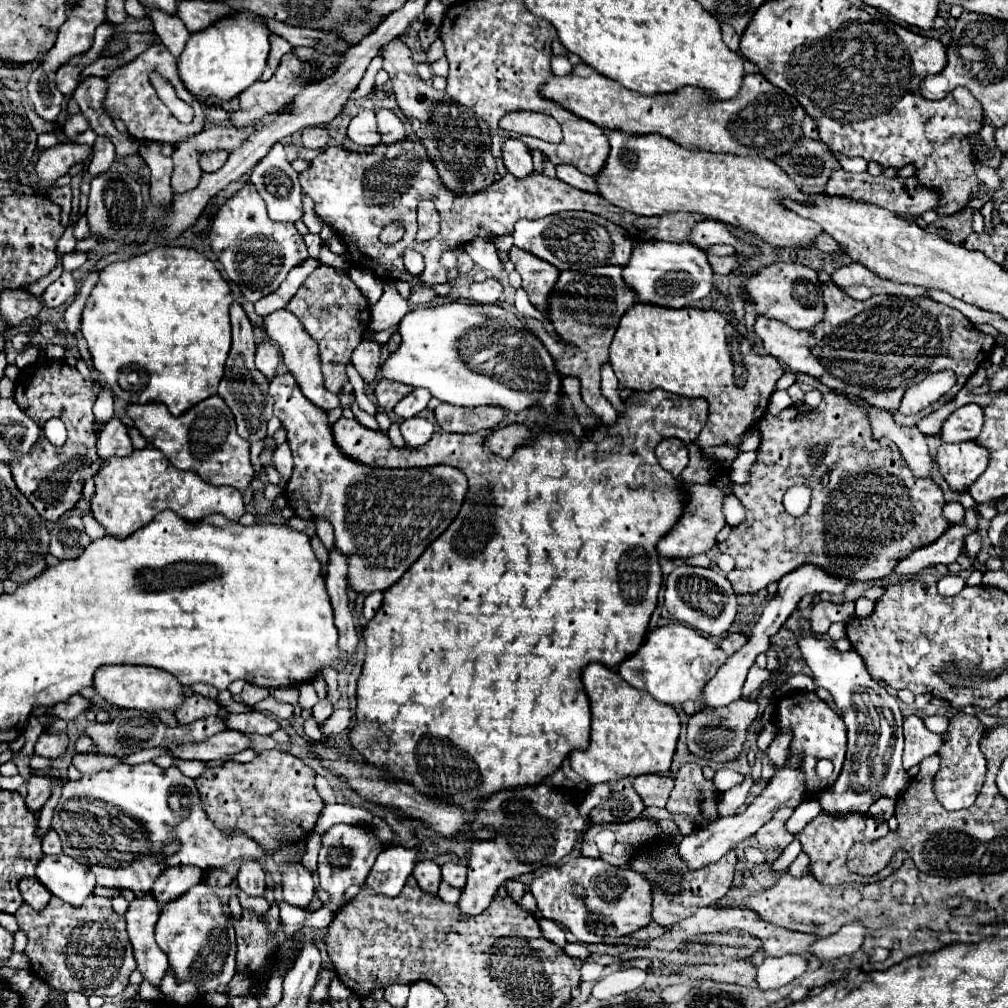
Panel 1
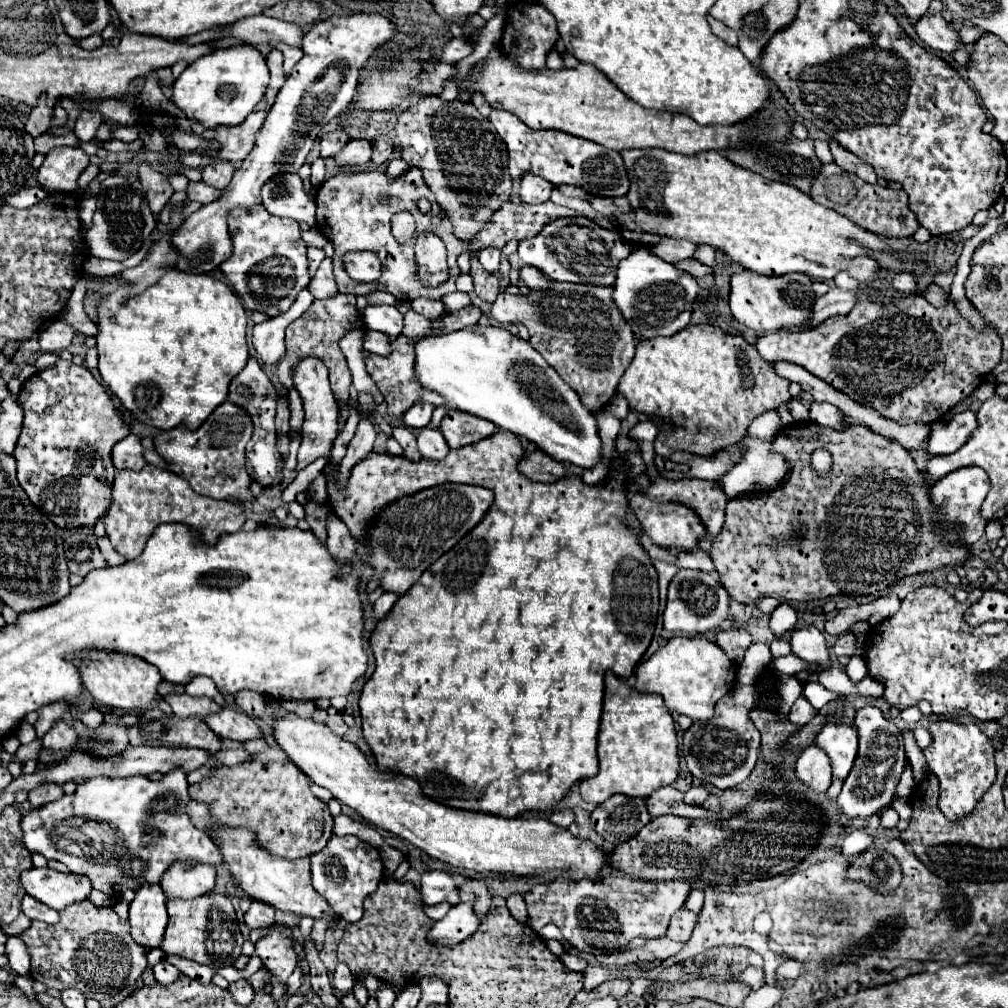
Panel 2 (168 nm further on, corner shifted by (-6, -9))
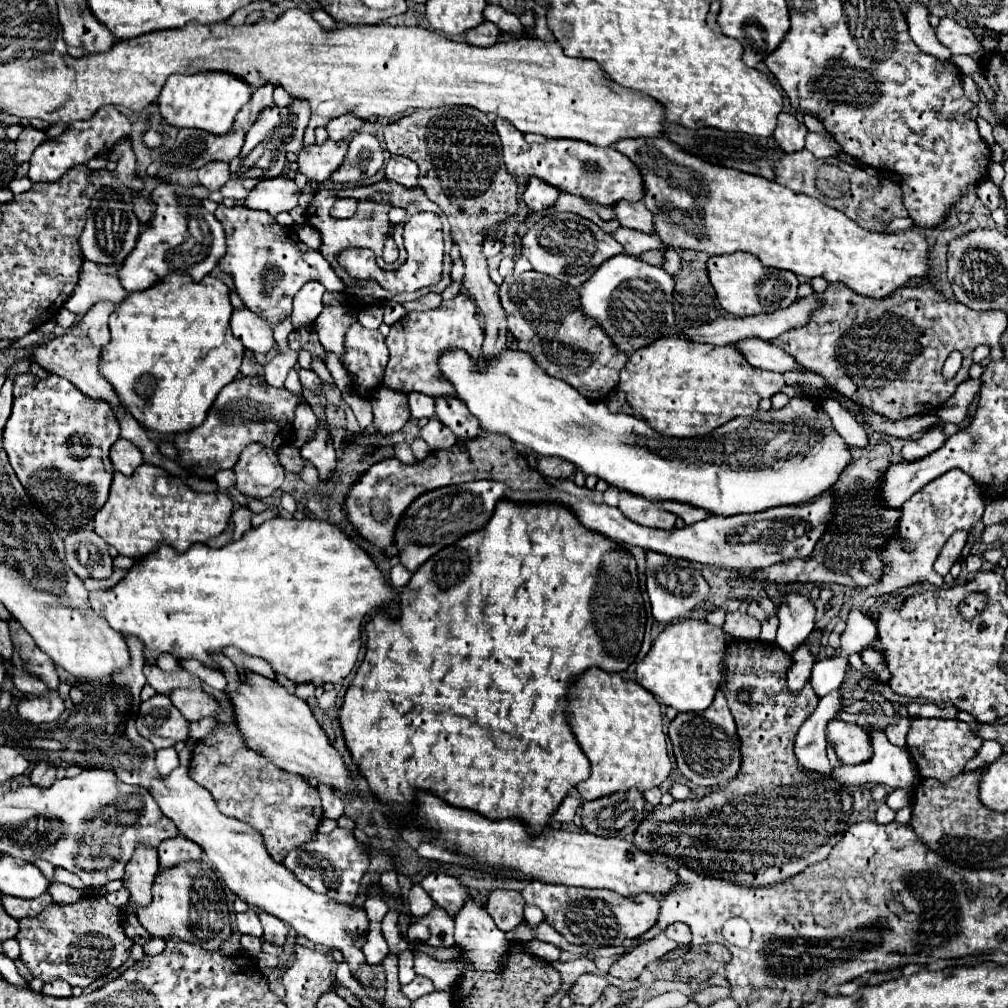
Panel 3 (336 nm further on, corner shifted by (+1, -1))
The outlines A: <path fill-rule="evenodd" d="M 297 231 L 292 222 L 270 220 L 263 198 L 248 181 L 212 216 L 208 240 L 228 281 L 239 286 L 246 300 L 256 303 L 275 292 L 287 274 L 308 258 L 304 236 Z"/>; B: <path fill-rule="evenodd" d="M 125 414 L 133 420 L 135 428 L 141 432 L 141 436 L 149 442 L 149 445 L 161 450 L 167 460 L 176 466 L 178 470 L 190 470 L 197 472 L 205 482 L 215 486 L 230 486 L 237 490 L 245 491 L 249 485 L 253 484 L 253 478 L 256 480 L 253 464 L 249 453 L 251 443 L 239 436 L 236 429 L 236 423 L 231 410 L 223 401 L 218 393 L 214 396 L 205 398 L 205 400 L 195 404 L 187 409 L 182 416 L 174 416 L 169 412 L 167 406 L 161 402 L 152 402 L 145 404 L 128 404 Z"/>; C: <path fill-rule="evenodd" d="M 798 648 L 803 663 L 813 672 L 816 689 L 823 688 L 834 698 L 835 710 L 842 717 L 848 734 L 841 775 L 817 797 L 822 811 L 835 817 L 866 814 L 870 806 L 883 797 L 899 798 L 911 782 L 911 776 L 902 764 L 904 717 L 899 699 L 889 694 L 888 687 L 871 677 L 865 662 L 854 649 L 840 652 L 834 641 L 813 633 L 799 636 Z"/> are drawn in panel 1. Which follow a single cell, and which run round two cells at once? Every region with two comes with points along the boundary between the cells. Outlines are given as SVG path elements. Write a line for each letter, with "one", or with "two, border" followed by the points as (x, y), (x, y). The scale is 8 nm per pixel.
A: one
B: one
C: one

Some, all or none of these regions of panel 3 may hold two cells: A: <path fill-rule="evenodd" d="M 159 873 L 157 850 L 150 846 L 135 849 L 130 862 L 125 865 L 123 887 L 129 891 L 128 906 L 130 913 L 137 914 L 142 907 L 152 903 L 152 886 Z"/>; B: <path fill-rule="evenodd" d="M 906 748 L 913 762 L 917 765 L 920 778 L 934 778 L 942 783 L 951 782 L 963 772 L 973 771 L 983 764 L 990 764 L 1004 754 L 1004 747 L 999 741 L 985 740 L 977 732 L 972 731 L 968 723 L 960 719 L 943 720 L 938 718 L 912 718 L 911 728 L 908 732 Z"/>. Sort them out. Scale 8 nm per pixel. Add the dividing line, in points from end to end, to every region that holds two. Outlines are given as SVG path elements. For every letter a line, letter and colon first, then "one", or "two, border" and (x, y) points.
A: one
B: two, border (985, 740), (975, 756), (965, 766), (964, 771)

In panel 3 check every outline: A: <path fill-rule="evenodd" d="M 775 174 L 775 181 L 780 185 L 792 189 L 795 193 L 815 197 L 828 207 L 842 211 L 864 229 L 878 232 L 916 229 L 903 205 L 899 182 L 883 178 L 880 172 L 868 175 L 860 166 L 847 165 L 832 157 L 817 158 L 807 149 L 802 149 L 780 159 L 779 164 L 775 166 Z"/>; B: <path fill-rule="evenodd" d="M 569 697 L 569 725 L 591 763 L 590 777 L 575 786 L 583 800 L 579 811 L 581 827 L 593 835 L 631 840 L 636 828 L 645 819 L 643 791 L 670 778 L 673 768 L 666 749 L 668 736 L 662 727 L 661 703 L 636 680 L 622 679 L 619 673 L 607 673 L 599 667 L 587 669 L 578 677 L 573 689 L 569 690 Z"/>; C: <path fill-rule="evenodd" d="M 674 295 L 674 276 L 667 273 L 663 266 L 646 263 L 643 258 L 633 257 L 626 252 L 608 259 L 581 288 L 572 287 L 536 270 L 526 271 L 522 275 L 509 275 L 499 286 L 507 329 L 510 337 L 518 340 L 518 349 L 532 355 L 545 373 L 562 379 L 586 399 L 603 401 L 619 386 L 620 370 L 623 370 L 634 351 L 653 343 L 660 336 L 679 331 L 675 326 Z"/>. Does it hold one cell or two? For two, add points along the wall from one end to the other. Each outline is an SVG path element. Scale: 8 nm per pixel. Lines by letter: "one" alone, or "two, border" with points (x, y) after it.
A: two, border (908, 217), (895, 217), (887, 225), (887, 231)
B: two, border (642, 792), (637, 788), (630, 787), (626, 790), (608, 793), (583, 802)
C: two, border (579, 288), (578, 292), (582, 308), (603, 328), (611, 341), (628, 356)

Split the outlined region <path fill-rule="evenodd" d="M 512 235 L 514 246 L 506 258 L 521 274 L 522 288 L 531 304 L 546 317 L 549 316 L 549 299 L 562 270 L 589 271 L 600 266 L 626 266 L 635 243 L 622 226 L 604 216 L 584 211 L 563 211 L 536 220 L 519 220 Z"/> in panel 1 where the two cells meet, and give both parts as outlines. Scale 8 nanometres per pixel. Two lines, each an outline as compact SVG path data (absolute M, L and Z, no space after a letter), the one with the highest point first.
M563 211L536 220L522 219L513 230L514 246L534 254L562 270L589 271L593 267L626 266L634 247L632 237L622 226L584 211Z
M517 246L510 249L506 258L515 264L514 270L521 274L522 288L527 292L531 304L548 317L549 299L552 298L561 271Z

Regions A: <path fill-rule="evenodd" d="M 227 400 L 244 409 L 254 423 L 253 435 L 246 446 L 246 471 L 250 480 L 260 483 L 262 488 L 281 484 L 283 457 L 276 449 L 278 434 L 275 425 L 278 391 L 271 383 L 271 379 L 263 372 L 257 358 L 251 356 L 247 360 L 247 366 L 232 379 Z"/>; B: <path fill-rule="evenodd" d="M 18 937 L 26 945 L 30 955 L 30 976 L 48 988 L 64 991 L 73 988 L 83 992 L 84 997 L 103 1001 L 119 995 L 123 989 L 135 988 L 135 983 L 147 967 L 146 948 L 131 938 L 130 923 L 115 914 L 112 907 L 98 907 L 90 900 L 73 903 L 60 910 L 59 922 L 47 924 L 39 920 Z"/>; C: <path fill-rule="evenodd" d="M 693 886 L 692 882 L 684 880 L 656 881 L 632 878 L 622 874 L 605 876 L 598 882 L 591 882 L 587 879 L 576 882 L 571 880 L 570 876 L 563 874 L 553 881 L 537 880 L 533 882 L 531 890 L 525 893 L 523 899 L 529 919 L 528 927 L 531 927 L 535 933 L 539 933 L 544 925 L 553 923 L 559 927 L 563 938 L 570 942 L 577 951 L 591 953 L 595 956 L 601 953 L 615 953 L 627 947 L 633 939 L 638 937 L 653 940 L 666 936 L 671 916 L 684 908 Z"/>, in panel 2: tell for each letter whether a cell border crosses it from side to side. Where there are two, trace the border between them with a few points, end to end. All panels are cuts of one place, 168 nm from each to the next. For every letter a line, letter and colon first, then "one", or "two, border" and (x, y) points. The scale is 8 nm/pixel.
A: one
B: one
C: one

